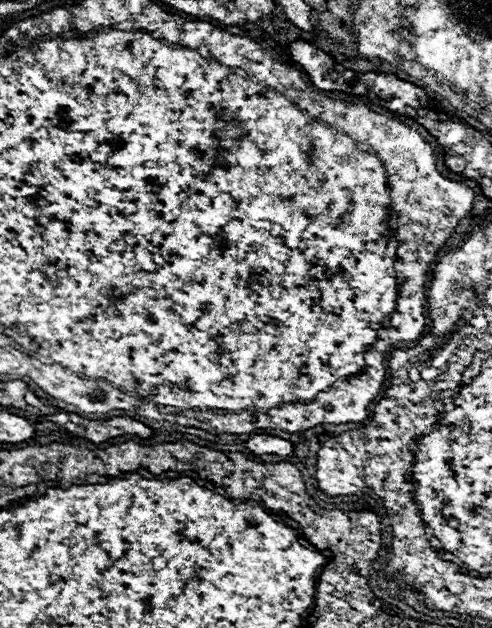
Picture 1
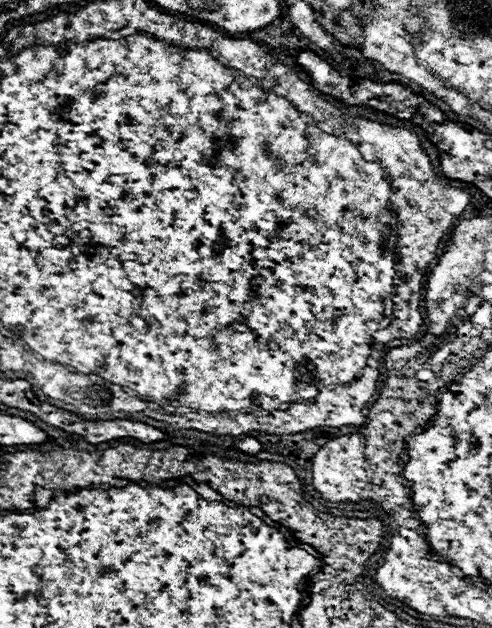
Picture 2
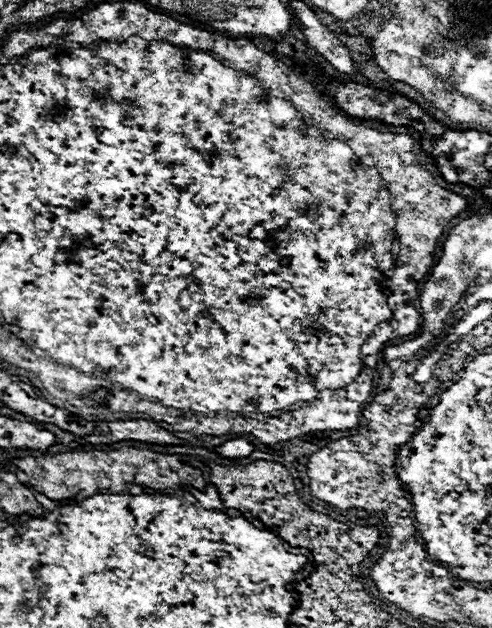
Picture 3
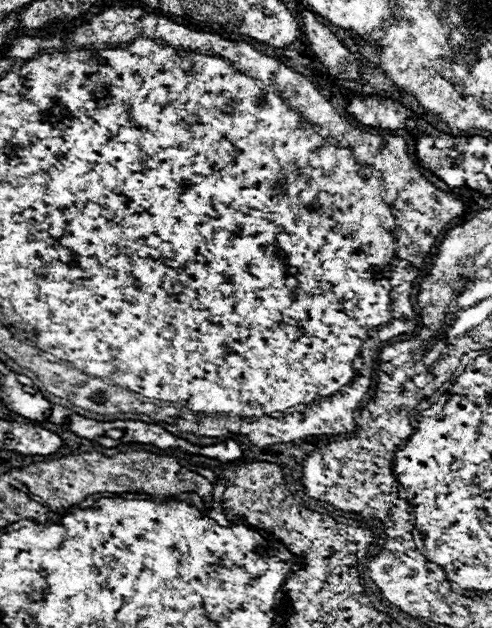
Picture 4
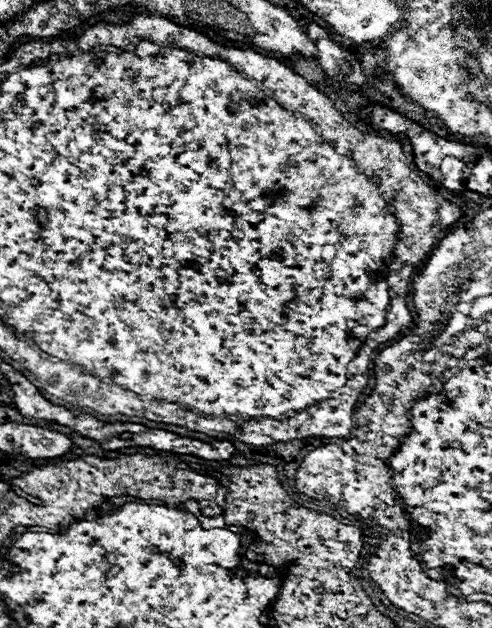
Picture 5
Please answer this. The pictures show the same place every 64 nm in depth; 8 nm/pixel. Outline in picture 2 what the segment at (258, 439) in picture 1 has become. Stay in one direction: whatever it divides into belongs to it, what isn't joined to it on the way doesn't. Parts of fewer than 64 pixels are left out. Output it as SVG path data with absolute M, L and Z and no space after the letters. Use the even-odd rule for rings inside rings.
M246 438L246 440L242 440L242 442L238 442L238 444L234 444L236 448L240 448L242 452L246 452L246 454L258 454L258 452L262 452L262 442L258 440L258 438Z

